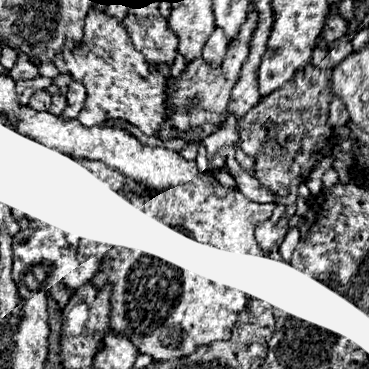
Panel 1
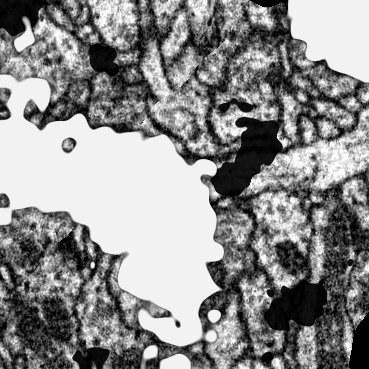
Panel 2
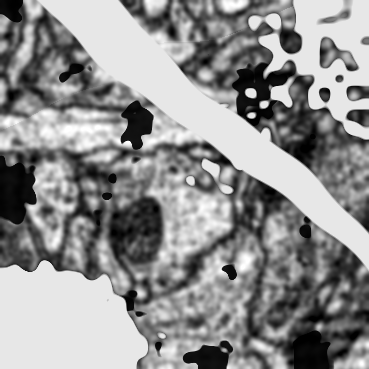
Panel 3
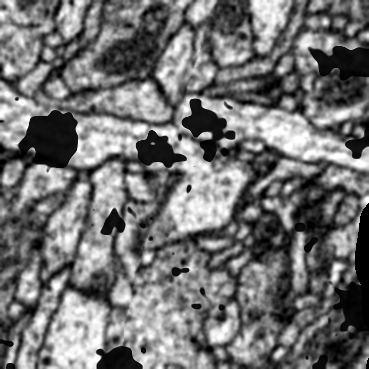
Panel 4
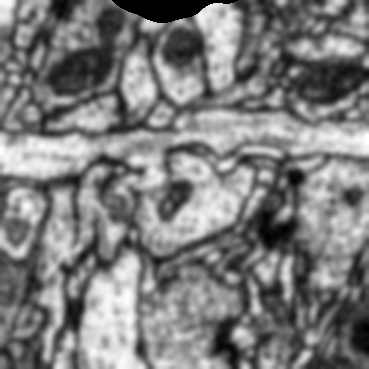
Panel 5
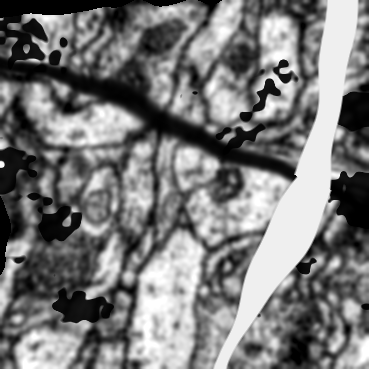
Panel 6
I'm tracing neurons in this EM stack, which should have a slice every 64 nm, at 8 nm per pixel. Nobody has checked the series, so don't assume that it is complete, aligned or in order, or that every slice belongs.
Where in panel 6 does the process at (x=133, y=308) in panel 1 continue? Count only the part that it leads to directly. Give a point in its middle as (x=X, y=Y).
(x=250, y=194)

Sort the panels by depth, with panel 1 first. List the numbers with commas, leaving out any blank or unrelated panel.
1, 2, 3, 4, 5, 6

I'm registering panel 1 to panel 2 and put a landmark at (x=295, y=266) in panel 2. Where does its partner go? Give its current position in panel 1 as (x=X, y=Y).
(x=26, y=287)

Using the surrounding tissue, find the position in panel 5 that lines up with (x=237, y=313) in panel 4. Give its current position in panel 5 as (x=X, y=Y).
(x=263, y=317)

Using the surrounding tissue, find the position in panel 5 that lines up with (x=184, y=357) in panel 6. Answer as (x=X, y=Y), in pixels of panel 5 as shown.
(x=127, y=353)

